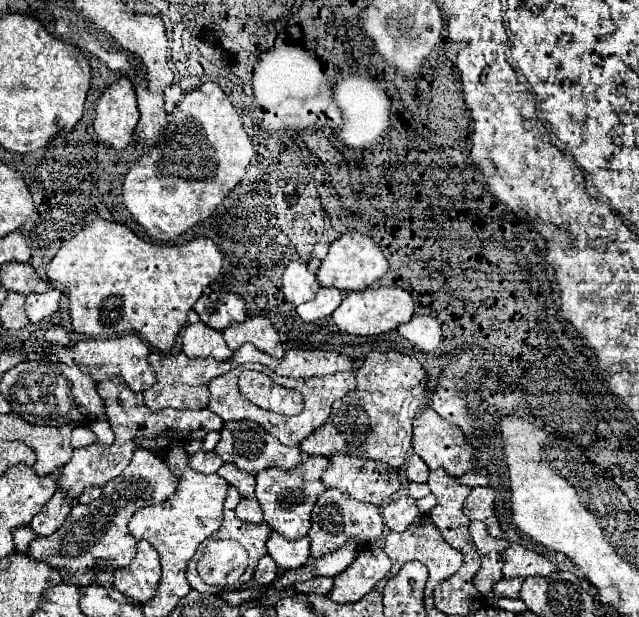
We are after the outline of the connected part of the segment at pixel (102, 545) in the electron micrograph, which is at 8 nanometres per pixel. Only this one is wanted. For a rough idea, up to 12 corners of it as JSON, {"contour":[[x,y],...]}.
{"contour":[[140,448],[92,504],[72,506],[28,556],[88,586],[136,554],[132,514],[178,478]]}

